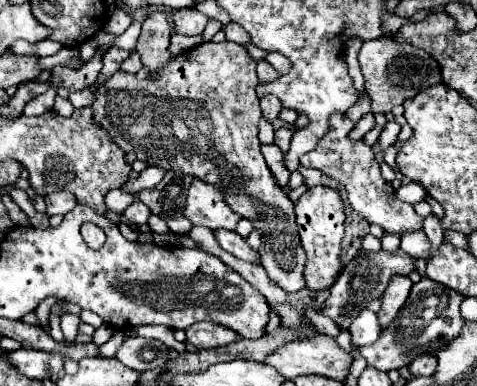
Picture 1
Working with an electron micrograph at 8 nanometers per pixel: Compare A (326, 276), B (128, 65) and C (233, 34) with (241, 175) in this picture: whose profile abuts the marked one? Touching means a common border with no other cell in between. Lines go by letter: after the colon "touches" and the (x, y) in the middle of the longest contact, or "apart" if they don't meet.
A: touches (301, 244)
B: touches (126, 72)
C: touches (236, 43)

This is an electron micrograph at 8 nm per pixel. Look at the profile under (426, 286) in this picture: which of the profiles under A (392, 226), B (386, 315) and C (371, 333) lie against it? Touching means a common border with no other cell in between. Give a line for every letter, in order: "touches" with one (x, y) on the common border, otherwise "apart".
A: apart
B: touches (400, 308)
C: touches (373, 341)

